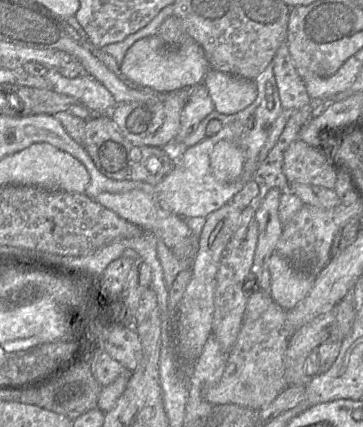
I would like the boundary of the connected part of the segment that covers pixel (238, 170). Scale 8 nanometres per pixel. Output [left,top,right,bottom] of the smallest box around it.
[210,141,245,183]

